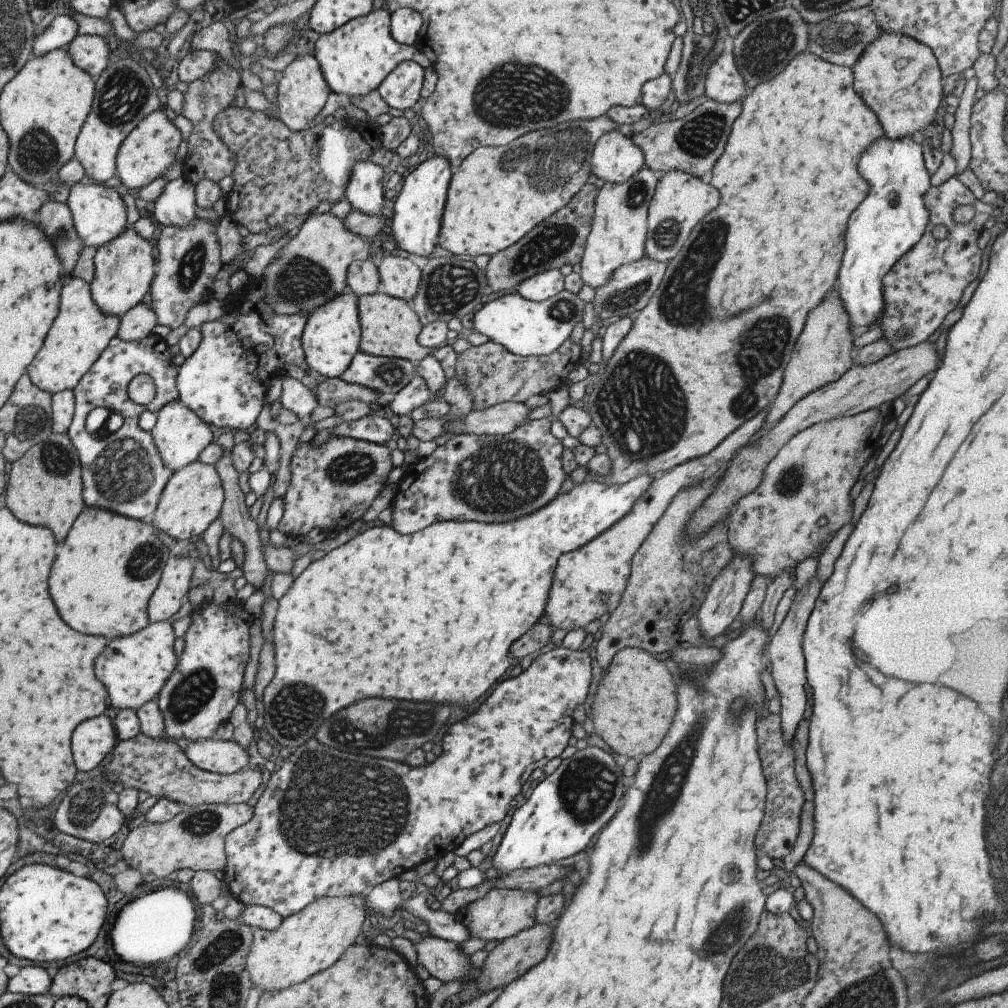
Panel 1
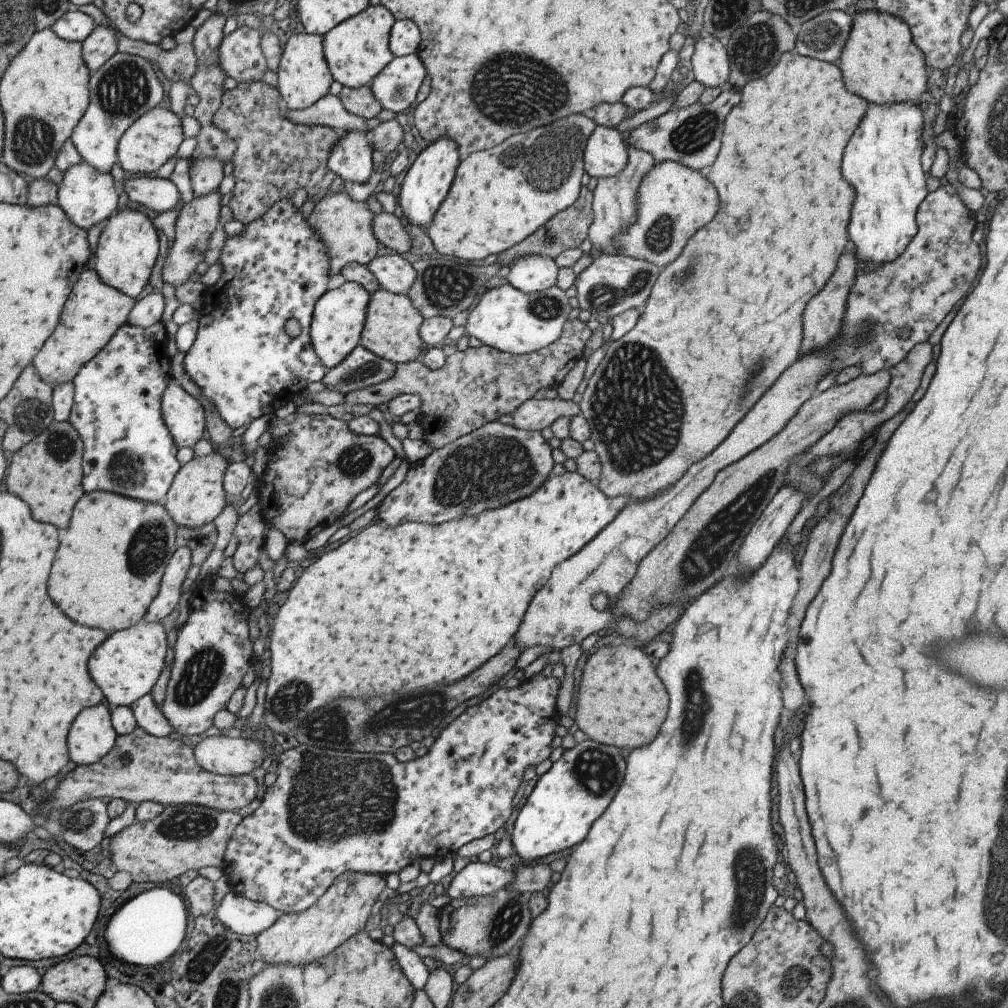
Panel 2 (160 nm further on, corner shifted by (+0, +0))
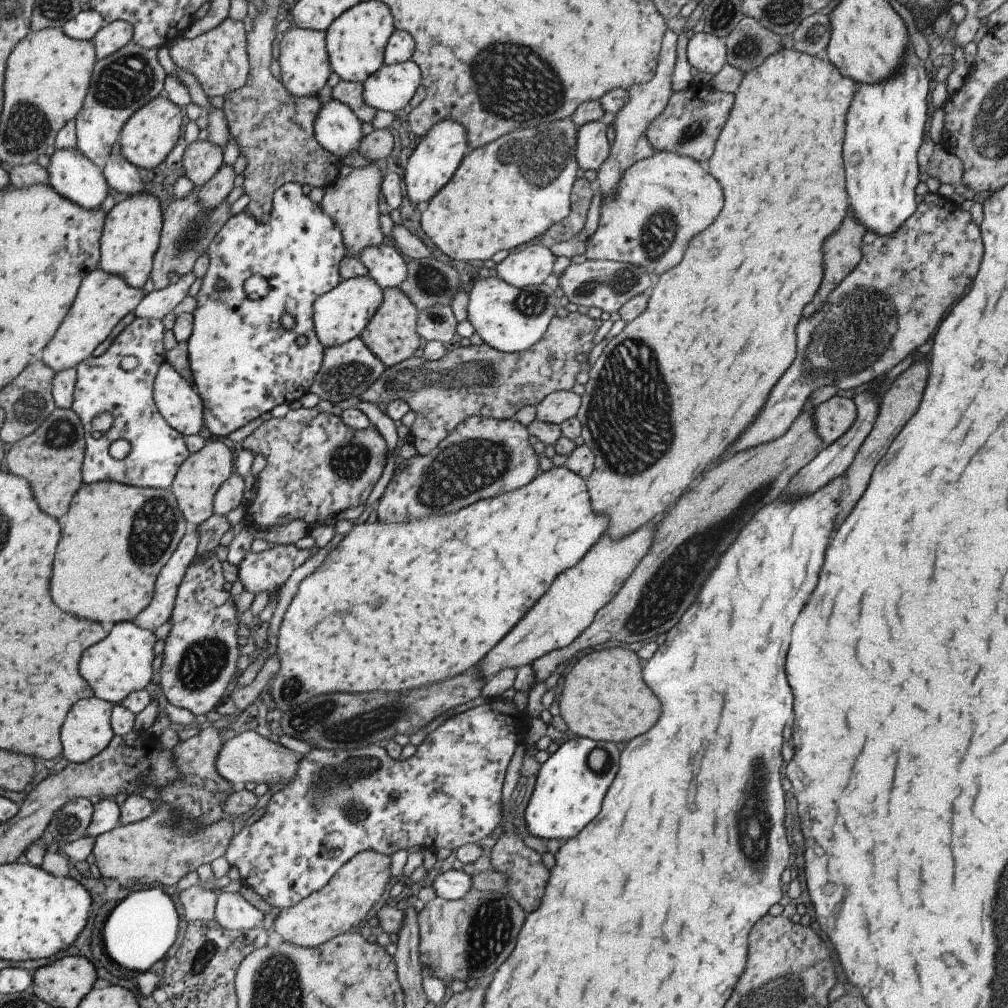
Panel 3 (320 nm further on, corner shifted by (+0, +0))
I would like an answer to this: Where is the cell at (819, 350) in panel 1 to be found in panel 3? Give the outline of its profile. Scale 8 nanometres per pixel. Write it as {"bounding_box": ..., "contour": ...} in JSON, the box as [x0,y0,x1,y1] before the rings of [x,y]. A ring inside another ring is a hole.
{"bounding_box":[803,210,866,317],"contour":[[[847,210],[847,216],[835,234],[823,240],[823,280],[815,292],[815,298],[803,308],[803,316],[808,317],[818,311],[839,281],[855,268],[860,259],[860,242],[865,231],[866,228]]]}

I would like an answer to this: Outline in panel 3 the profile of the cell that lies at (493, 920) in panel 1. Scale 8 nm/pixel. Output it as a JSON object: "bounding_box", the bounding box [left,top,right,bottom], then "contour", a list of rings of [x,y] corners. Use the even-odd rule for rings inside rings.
{"bounding_box":[417,889,523,986],"contour":[[[470,889],[463,898],[444,900],[435,897],[417,911],[420,964],[449,986],[454,980],[487,982],[499,964],[511,954],[519,926],[523,924],[521,906],[498,891]]]}

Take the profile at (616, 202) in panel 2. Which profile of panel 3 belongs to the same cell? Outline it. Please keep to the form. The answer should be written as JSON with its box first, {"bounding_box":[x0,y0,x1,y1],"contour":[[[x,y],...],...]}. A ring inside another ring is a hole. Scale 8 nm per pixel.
{"bounding_box":[595,30,677,202],"contour":[[[666,30],[661,40],[660,52],[657,60],[657,66],[655,68],[655,74],[653,78],[643,84],[633,84],[631,88],[627,88],[627,104],[623,104],[613,116],[613,132],[615,133],[615,140],[610,147],[610,153],[605,162],[599,166],[597,176],[595,177],[599,184],[600,202],[603,202],[617,186],[619,178],[623,176],[623,172],[627,168],[631,167],[631,164],[639,162],[639,160],[645,160],[649,156],[653,156],[654,149],[645,140],[645,130],[647,130],[647,124],[663,112],[663,108],[667,106],[671,94],[671,74],[673,74],[673,68],[676,62],[676,46],[677,38],[675,32]]]}

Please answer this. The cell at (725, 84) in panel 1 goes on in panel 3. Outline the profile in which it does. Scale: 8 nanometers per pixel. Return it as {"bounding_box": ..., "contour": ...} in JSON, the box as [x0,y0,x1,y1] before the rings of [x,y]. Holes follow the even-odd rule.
{"bounding_box":[685,32,726,75],"contour":[[[705,32],[693,34],[688,39],[685,57],[687,63],[699,72],[717,75],[726,64],[723,40]]]}

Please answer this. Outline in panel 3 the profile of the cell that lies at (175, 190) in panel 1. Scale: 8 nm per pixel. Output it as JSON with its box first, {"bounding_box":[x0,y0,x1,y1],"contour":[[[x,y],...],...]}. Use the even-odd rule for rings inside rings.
{"bounding_box":[101,153,146,196],"contour":[[[120,153],[109,154],[101,166],[105,182],[116,193],[135,196],[146,192],[146,174],[130,164]]]}

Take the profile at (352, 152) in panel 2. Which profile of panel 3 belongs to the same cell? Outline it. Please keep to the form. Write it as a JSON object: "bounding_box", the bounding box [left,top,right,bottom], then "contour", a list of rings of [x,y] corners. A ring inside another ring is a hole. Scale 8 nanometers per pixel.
{"bounding_box":[313,99,361,159],"contour":[[[331,99],[320,106],[313,129],[321,148],[342,159],[359,150],[361,125],[345,104]]]}

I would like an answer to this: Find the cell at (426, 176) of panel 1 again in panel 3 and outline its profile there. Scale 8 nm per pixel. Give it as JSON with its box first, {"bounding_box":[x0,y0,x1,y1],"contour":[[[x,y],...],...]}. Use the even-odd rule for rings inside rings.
{"bounding_box":[403,120,467,209],"contour":[[[441,120],[429,128],[419,144],[411,146],[407,164],[403,172],[403,182],[407,201],[419,209],[426,205],[447,182],[459,167],[467,151],[467,134],[463,125],[453,120]]]}

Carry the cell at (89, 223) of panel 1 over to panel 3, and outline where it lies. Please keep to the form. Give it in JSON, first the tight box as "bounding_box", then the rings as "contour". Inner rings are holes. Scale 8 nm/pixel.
{"bounding_box":[46,148,110,210],"contour":[[[76,148],[54,150],[53,154],[49,156],[49,164],[47,164],[46,170],[49,174],[47,185],[53,188],[61,198],[77,204],[79,208],[93,210],[93,208],[99,207],[106,195],[109,194],[110,187],[105,182],[101,167],[84,158]]]}

